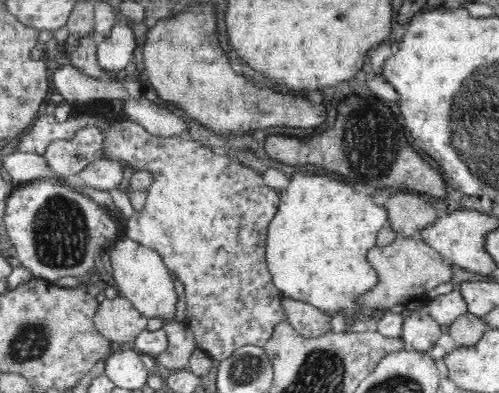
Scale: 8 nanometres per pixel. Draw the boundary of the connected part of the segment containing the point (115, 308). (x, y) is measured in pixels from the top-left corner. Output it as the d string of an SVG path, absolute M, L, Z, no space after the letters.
M118 294L114 299L106 298L98 304L93 323L111 343L128 347L146 330L147 319L127 298Z

